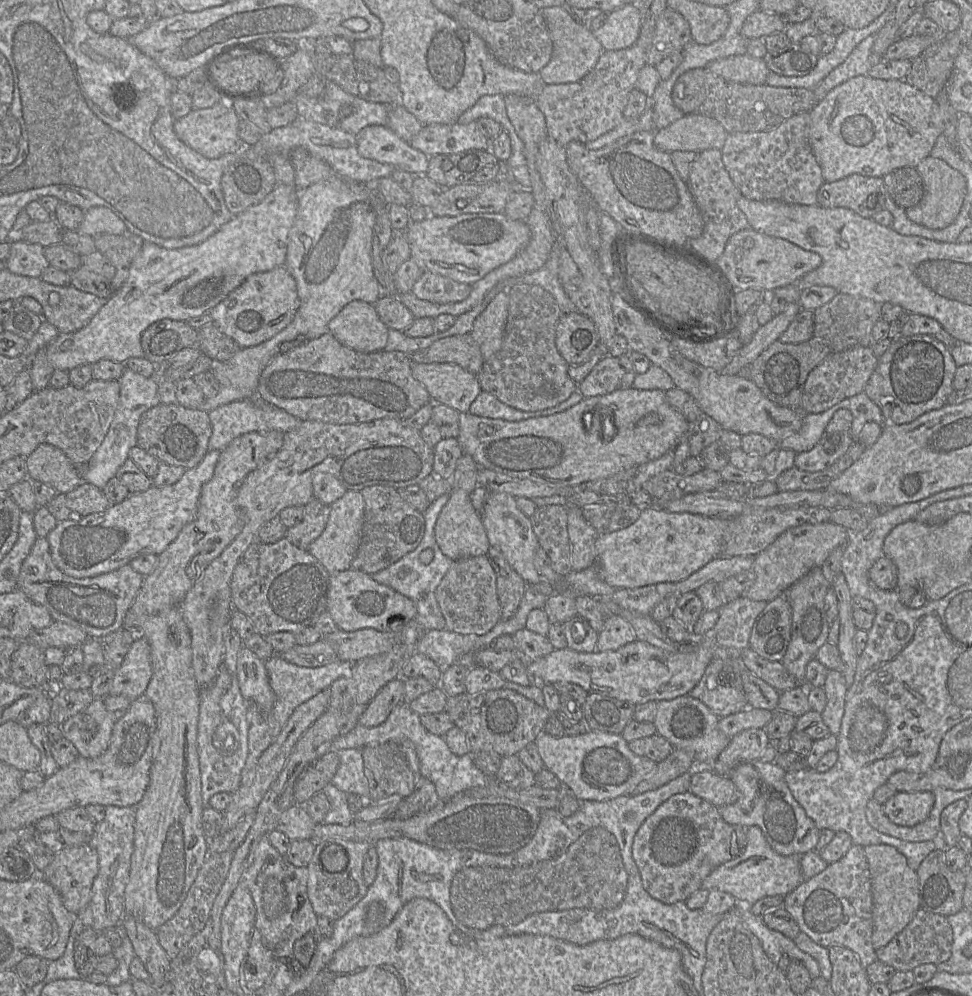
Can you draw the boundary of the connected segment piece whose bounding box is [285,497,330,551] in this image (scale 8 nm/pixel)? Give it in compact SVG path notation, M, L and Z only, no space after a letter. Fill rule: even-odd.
M312 498L304 505L303 519L287 528L285 537L296 547L307 550L308 546L324 531L330 516L330 505Z

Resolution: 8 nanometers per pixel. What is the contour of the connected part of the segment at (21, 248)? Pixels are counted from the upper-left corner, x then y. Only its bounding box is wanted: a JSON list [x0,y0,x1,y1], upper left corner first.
[4,238,49,278]

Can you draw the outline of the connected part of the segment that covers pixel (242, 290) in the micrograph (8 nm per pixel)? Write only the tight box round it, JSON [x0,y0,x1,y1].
[209,267,300,348]

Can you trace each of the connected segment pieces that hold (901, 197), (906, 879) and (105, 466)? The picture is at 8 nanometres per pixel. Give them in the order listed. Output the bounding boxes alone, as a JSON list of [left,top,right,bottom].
[[883,167,924,209],[864,844,921,948],[76,367,161,490]]

